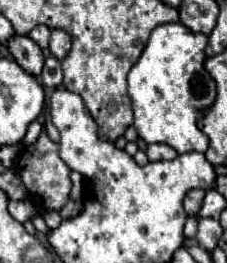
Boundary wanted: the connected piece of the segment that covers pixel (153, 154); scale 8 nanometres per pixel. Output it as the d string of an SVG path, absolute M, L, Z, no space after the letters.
M163 143L147 145L145 153L147 153L149 161L161 161L161 159L175 159L177 157L177 151L173 151L169 145L163 145Z

